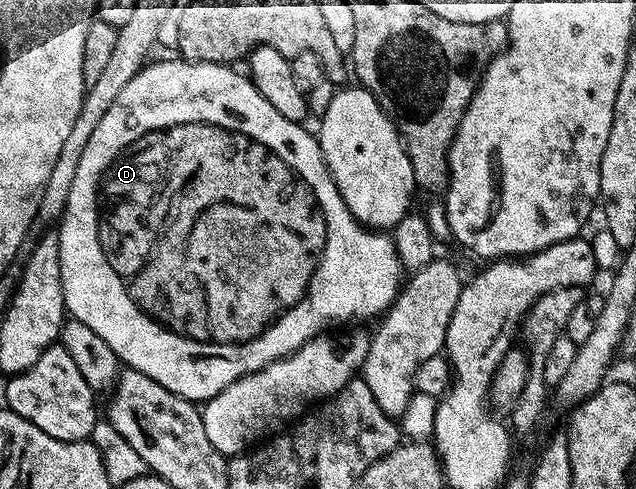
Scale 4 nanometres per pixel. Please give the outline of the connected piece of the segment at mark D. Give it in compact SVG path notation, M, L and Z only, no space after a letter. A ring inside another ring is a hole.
M182 58L174 59L159 60L156 62L155 68L153 66L154 63L148 62L144 64L142 70L127 83L125 90L121 90L121 94L117 94L116 100L113 101L113 106L109 106L109 111L105 114L105 118L101 118L101 122L97 125L97 130L93 130L93 134L89 137L89 142L85 145L85 151L81 154L81 162L77 162L77 174L73 177L73 186L75 188L69 190L67 210L63 212L62 221L57 228L59 245L61 246L61 282L63 283L63 302L66 311L74 319L85 322L85 326L92 328L100 338L105 338L105 342L109 342L113 354L117 354L126 367L153 378L153 382L161 382L161 386L170 388L173 394L185 396L192 402L206 402L212 400L217 394L221 394L230 384L237 382L242 376L248 376L251 372L256 372L265 366L269 366L274 360L279 360L283 356L289 356L291 353L296 352L300 344L309 342L316 334L322 333L326 329L323 327L330 320L373 319L372 321L374 321L376 318L382 317L401 291L401 285L405 280L405 269L403 261L400 260L395 249L394 239L386 231L375 230L375 240L351 240L351 232L361 231L364 225L355 220L353 214L347 211L345 202L329 174L329 166L325 162L318 139L312 133L310 136L303 129L303 126L298 127L296 123L286 123L287 121L284 117L281 114L277 114L277 110L273 110L273 106L269 106L269 102L265 102L265 98L261 98L261 94L254 88L250 79L244 73L242 76L241 73L234 72L236 70L234 67L225 64L193 62ZM319 268L323 272L328 272L331 275L331 280L319 280L316 284L311 284L311 279L318 274Z

